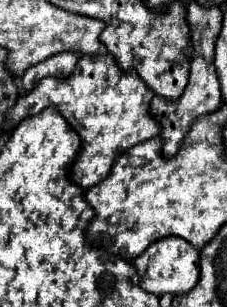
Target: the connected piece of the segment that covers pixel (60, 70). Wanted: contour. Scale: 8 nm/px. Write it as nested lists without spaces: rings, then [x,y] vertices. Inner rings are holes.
[[[62,52],[50,56],[43,62],[34,64],[34,68],[28,68],[26,74],[20,78],[24,92],[30,92],[34,88],[34,84],[38,84],[38,80],[42,80],[42,78],[48,78],[48,76],[66,78],[66,76],[70,76],[78,58],[80,58],[80,54],[76,54],[76,52]]]

